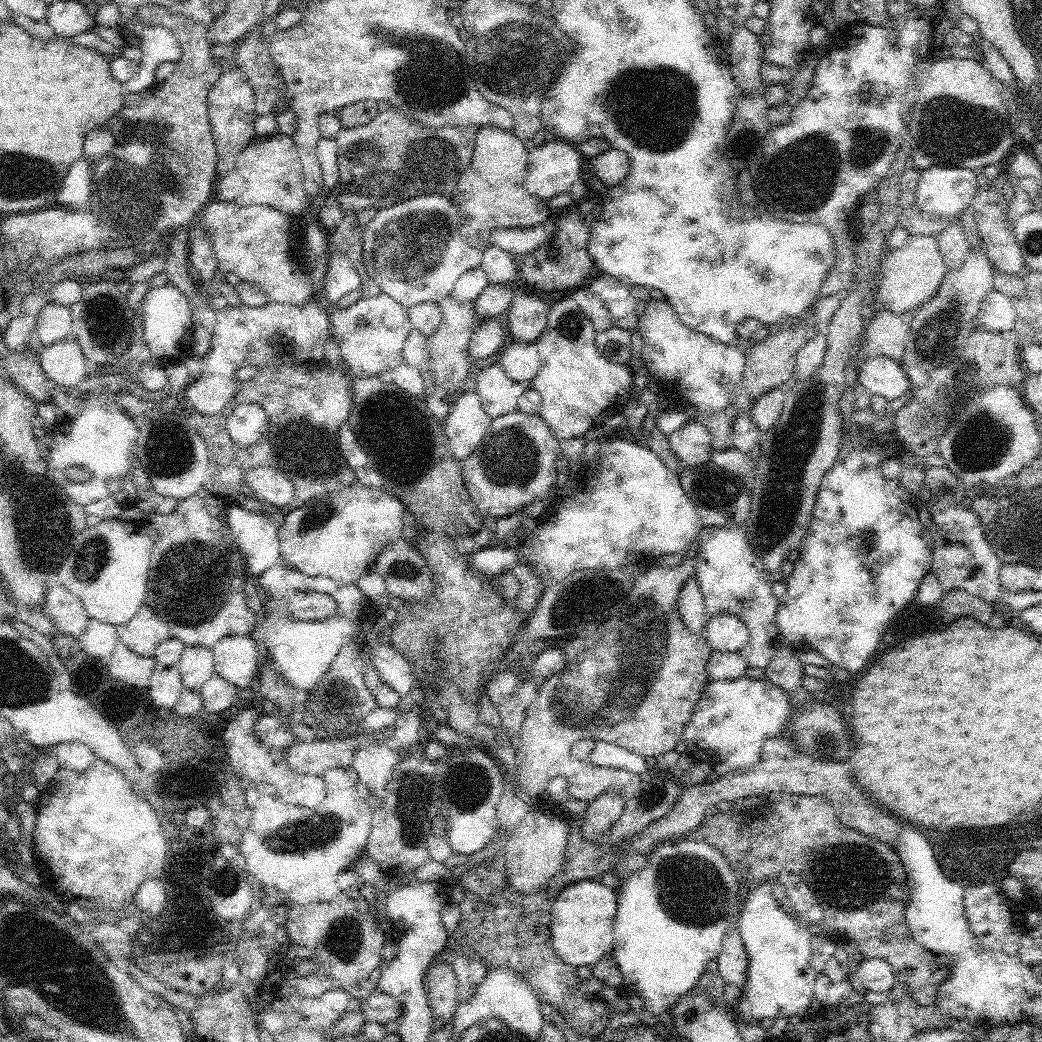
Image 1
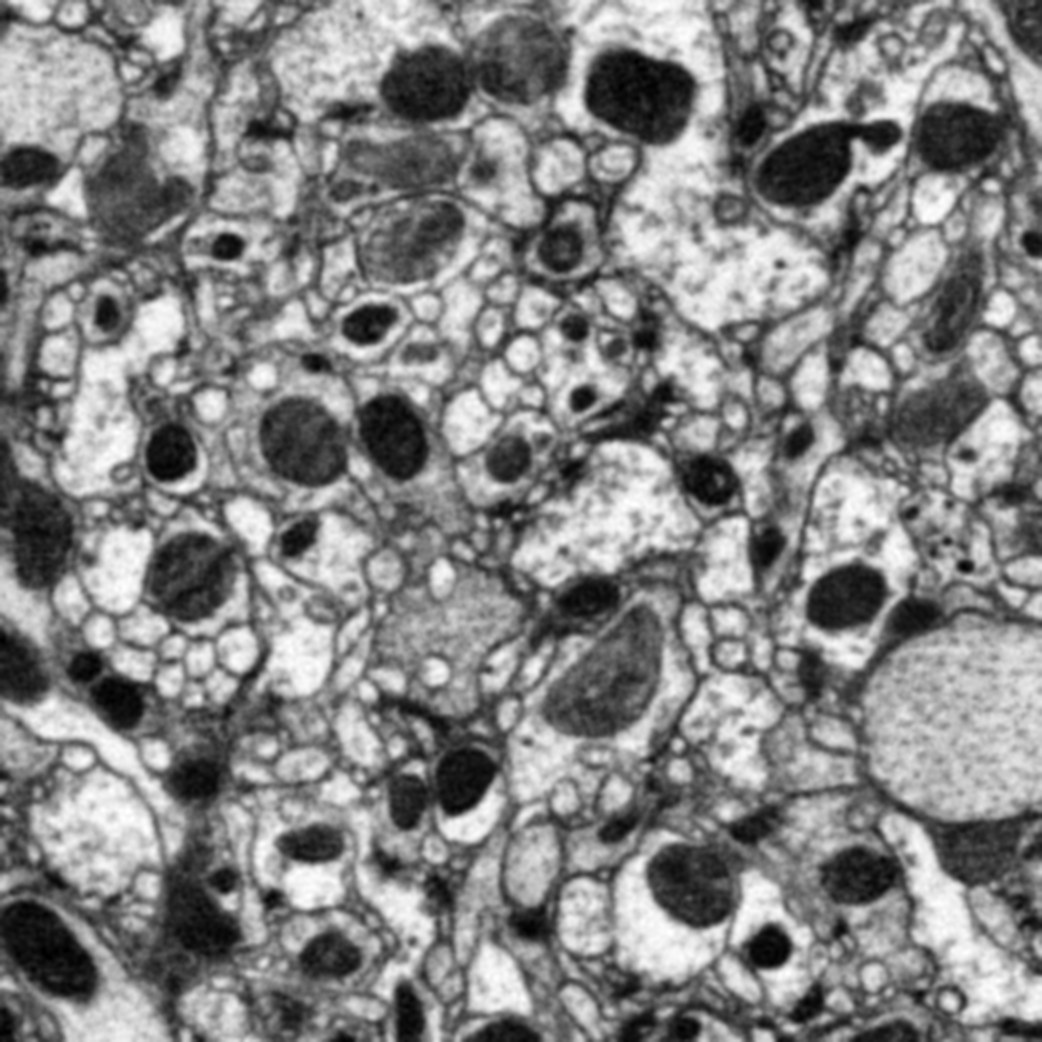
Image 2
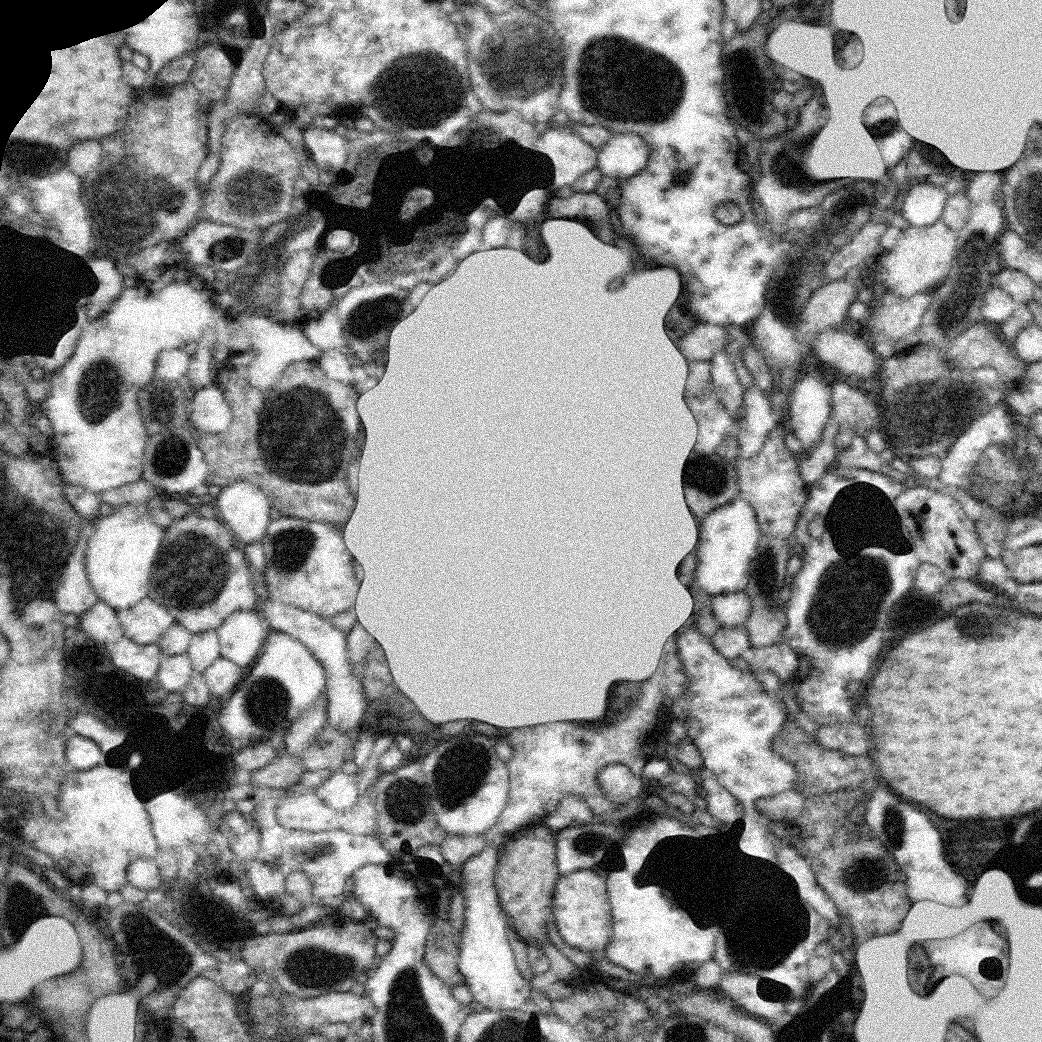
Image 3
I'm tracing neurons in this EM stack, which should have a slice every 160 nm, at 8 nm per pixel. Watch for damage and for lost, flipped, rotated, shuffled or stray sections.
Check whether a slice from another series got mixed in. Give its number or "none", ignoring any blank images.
none

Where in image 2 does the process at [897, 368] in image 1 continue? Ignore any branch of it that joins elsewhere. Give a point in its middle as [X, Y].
[864, 368]

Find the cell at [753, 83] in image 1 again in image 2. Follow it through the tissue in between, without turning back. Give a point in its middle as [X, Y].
[742, 19]

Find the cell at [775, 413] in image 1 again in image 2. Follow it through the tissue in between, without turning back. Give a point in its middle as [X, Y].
[771, 393]

